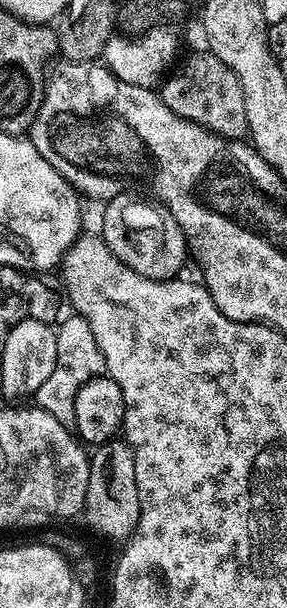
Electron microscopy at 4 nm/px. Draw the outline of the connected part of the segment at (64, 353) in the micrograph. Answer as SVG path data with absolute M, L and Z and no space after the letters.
M69 315L69 318L65 322L63 321L55 329L57 335L55 367L51 371L51 375L47 375L47 379L43 379L43 383L39 383L35 394L35 400L37 400L35 405L36 408L55 415L55 419L59 419L59 423L72 426L75 419L76 392L92 377L99 377L105 373L105 360L95 343L95 335L91 335L91 327L85 317Z

